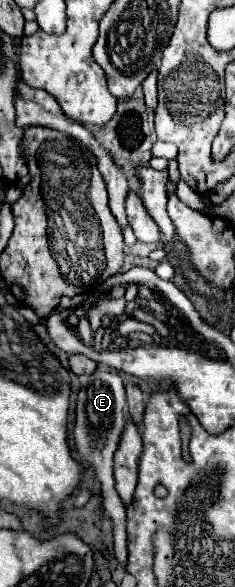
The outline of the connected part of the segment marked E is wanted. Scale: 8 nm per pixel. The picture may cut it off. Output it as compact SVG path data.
M99 368L89 376L89 382L81 384L79 396L77 396L77 408L75 408L75 428L73 428L73 440L75 450L81 456L81 460L87 460L97 480L101 482L101 498L105 504L107 516L111 516L113 522L113 544L115 544L115 558L117 562L127 568L127 508L123 506L119 494L115 492L115 480L113 480L113 456L119 448L119 440L125 430L125 412L127 412L127 400L125 400L125 386L117 372L111 372L107 368Z

